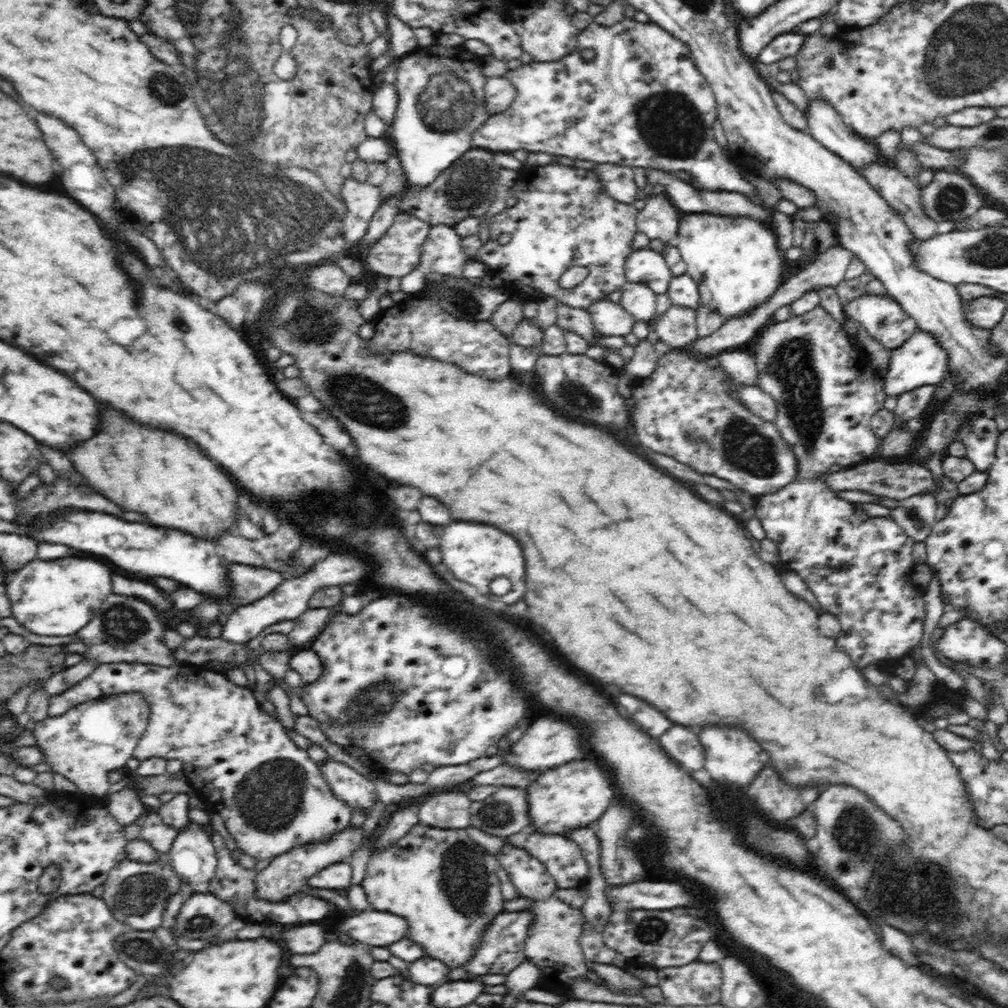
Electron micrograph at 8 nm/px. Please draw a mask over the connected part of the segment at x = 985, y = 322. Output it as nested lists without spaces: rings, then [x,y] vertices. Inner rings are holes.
[[[978,297],[977,299],[963,302],[962,310],[965,319],[976,327],[983,329],[993,328],[1002,320],[1007,308],[1006,302],[999,297]]]

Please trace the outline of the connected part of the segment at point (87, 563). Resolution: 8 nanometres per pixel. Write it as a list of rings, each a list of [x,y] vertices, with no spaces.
[[[60,558],[40,560],[24,564],[18,572],[13,573],[7,586],[7,595],[11,602],[11,616],[24,628],[40,636],[70,636],[77,634],[80,628],[86,627],[92,620],[94,612],[102,606],[108,594],[112,594],[112,572],[98,560],[92,558]]]

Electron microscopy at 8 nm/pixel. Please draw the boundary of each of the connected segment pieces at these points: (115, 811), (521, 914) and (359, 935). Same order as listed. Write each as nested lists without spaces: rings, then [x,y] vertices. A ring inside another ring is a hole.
[[[125,787],[117,793],[107,794],[104,800],[106,800],[105,805],[114,820],[117,820],[117,823],[124,827],[134,824],[144,813],[141,797],[129,787]]]
[[[528,910],[509,912],[500,912],[492,924],[488,924],[490,928],[482,930],[482,938],[480,938],[480,948],[476,950],[476,954],[472,961],[463,964],[462,967],[467,972],[477,976],[487,974],[508,975],[515,970],[525,959],[524,940],[528,936],[529,928],[533,925],[533,915]]]
[[[371,909],[346,918],[338,930],[362,944],[390,946],[405,938],[408,927],[408,922],[401,916]]]

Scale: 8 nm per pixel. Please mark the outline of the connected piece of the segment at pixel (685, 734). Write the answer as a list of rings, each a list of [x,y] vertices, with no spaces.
[[[672,726],[664,736],[658,738],[660,746],[686,770],[702,770],[705,754],[698,734],[684,726]]]

